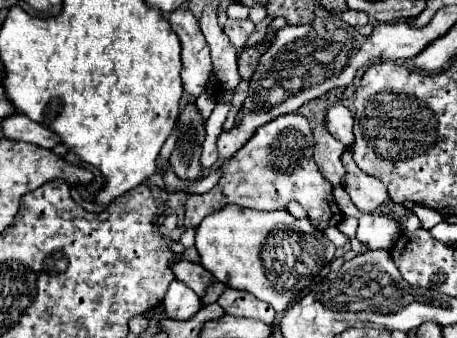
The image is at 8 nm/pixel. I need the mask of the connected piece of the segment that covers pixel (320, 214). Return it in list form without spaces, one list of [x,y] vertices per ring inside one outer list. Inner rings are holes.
[[[299,113],[281,115],[273,123],[259,127],[249,139],[249,143],[237,151],[233,161],[223,161],[215,165],[215,169],[221,171],[221,179],[209,193],[187,195],[185,229],[195,229],[201,219],[225,207],[227,203],[259,211],[281,211],[287,209],[291,201],[297,201],[307,211],[311,223],[323,231],[333,219],[333,215],[335,219],[339,215],[333,201],[333,187],[319,173],[317,163],[309,155],[311,147],[313,133],[309,119]]]

